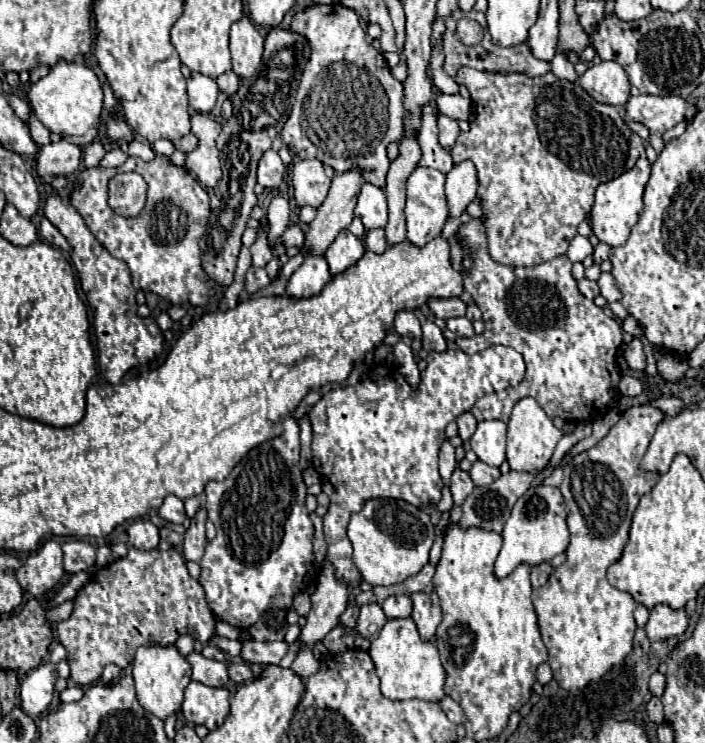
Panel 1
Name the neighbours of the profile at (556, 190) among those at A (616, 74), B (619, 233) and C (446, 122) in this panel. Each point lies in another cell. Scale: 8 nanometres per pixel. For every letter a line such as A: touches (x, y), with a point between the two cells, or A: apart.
A: touches (594, 98)
B: touches (610, 180)
C: touches (455, 142)

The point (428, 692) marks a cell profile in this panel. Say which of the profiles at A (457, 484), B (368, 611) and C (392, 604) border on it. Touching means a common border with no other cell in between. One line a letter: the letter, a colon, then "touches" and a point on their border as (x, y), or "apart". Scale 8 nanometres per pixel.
A: apart
B: touches (380, 631)
C: touches (399, 617)

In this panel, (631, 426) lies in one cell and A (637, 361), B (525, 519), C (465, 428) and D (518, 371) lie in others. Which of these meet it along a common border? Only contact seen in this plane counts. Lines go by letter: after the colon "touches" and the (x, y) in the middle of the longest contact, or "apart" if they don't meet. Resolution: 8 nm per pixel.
A: apart
B: touches (565, 518)
C: apart
D: apart

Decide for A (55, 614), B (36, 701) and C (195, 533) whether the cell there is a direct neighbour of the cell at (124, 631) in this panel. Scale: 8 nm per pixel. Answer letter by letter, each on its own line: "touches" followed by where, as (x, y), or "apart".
A: touches (69, 616)
B: touches (70, 668)
C: touches (183, 556)

